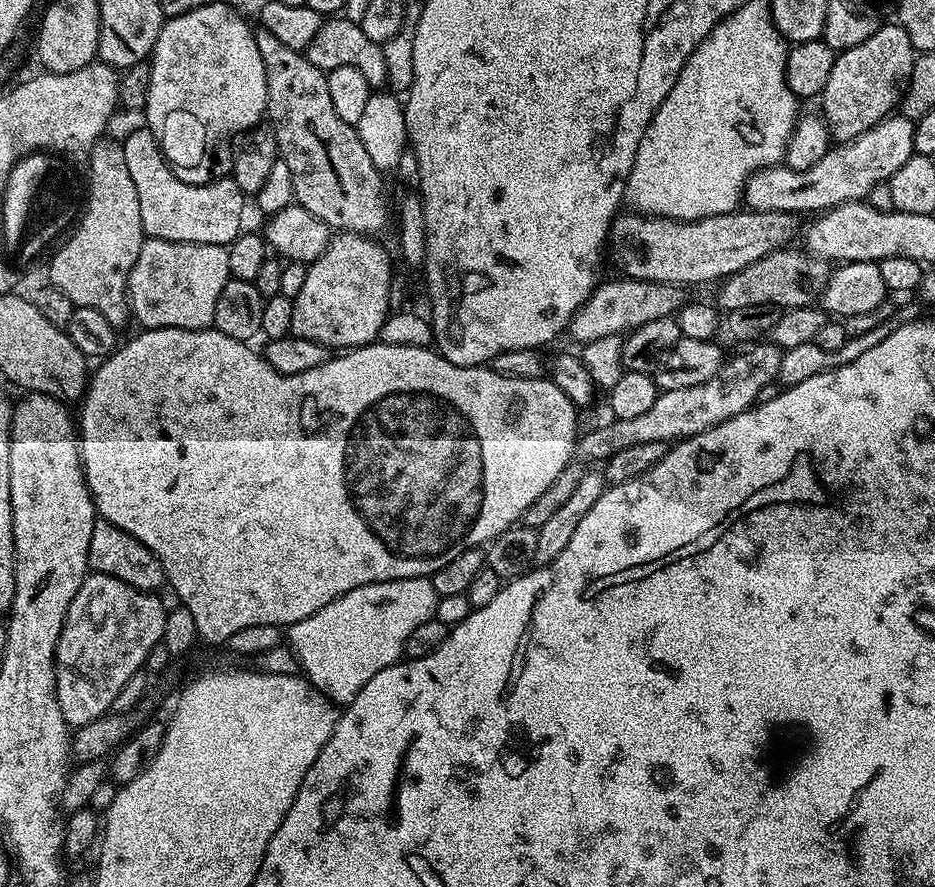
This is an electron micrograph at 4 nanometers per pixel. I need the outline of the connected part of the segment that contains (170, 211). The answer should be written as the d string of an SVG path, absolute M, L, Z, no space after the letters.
M147 126L136 128L122 140L126 150L126 167L138 190L138 210L142 210L145 237L153 240L186 242L187 244L232 243L242 231L246 197L231 178L213 184L187 184L165 160L154 134Z

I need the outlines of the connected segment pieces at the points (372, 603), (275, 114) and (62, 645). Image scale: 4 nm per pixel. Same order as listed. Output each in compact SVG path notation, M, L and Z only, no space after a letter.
M427 576L358 586L334 598L322 610L314 610L310 618L291 625L286 640L296 656L299 671L308 681L333 704L347 706L374 674L404 656L406 638L422 622L435 617L437 599Z
M262 27L255 29L258 42L258 54L262 54L262 66L266 70L266 90L268 91L267 119L272 133L276 136L276 151L279 159L286 162L294 178L294 200L301 204L314 218L326 222L329 229L337 233L357 232L360 236L375 237L388 224L390 204L384 197L384 180L380 169L374 166L362 138L353 125L342 122L334 111L334 102L330 99L328 73L322 71L314 62L310 62L304 52L290 50L283 42L278 42L270 30Z
M89 571L88 575L84 577L82 586L78 590L78 594L74 594L74 598L70 602L70 610L64 619L62 626L62 634L56 643L56 693L58 694L58 706L62 710L62 718L73 729L78 729L84 724L94 722L100 716L107 716L113 711L112 703L114 698L118 697L119 692L122 690L126 682L129 681L136 671L143 669L147 662L147 655L150 650L153 650L156 643L164 639L164 627L166 626L166 618L168 612L164 604L159 600L159 595L143 592L134 586L130 586L126 582L122 582L118 578L114 578L110 574L102 574L101 572Z

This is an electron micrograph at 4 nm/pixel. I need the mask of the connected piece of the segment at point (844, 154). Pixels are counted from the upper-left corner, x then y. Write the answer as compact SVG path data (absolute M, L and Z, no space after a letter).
M893 114L884 120L879 120L873 128L866 130L858 138L829 147L827 154L816 165L810 166L810 170L794 170L787 166L777 166L753 172L751 178L744 183L743 207L753 212L791 212L793 214L812 212L811 214L819 214L843 204L867 201L870 190L874 190L876 184L887 184L888 179L906 163L906 158L914 155L915 129L915 123L907 120L903 114Z

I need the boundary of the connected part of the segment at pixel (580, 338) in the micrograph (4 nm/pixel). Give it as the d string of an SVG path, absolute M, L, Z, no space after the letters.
M619 278L597 283L590 298L576 311L568 323L567 335L572 335L580 346L594 342L598 338L620 336L634 328L641 328L646 322L655 322L658 318L675 316L686 302L685 289L678 284L663 284L649 280Z

